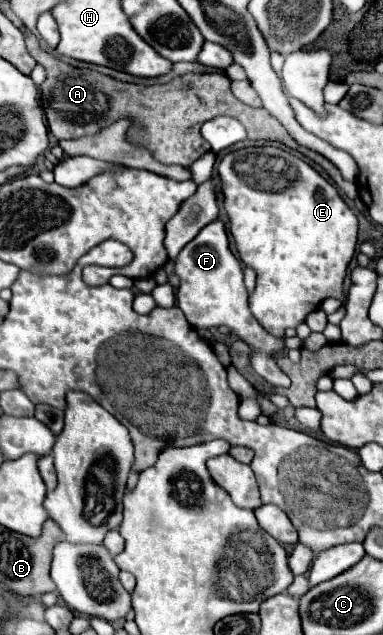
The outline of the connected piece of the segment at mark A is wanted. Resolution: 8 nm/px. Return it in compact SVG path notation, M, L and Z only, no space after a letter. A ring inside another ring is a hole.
M24 28L24 36L26 36L26 48L28 48L30 56L46 70L46 80L40 86L40 94L42 94L40 102L42 102L44 114L48 118L48 128L58 140L96 134L102 128L106 128L108 124L112 124L114 120L124 116L124 118L136 120L140 124L140 130L138 128L128 130L130 142L144 144L154 154L154 158L160 160L162 164L180 164L180 166L190 168L204 152L210 150L210 144L200 134L200 126L206 120L212 120L216 116L232 116L244 124L250 140L276 140L288 148L302 152L306 158L310 158L318 166L322 166L348 198L354 200L358 196L356 184L340 178L340 170L330 160L326 160L322 154L318 154L306 146L300 146L266 108L252 108L252 106L242 104L230 92L230 80L226 74L182 74L168 84L140 86L140 84L120 82L120 80L116 80L112 76L104 76L96 70L72 68L70 64L40 50L38 38L34 34L30 34L28 28ZM182 82L188 82L190 88L180 90Z

